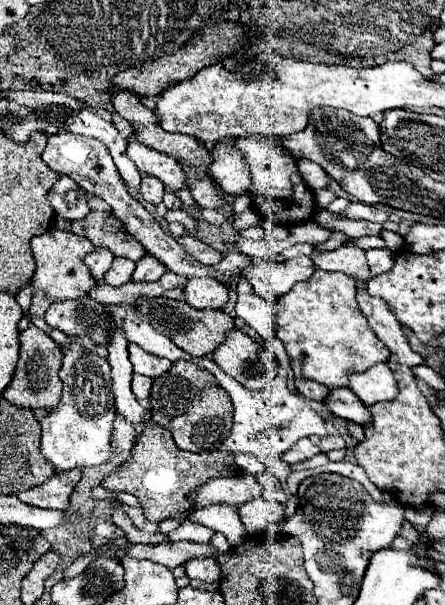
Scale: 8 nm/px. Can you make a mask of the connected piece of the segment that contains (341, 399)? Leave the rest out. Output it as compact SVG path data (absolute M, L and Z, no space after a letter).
M332 389L326 405L332 413L336 413L342 419L354 421L358 425L370 425L372 423L370 409L350 389Z

